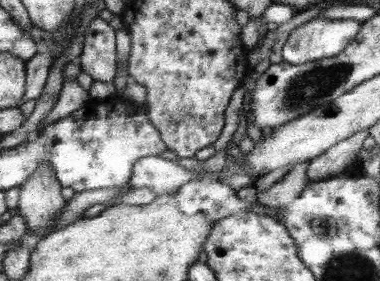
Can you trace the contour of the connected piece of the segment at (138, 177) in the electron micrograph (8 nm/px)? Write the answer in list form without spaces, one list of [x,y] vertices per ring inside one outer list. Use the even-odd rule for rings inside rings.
[[[147,156],[132,166],[131,188],[146,187],[153,195],[174,193],[183,183],[195,178],[191,171],[177,166],[163,157]]]

